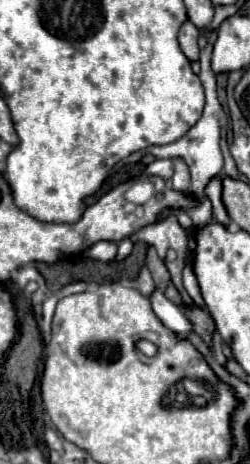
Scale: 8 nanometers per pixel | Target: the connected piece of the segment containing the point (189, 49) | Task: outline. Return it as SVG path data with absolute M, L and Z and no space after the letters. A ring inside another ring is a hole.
M185 20L185 24L181 26L181 32L179 32L179 44L181 44L183 54L189 60L197 60L199 58L197 38L199 38L199 30L195 28L195 24L191 24L191 20Z

